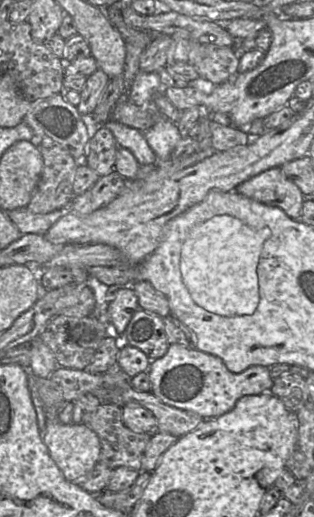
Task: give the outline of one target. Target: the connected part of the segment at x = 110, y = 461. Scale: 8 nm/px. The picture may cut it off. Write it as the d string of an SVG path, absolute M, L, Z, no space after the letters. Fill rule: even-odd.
M101 403L96 410L84 412L82 424L92 429L100 440L101 452L99 462L111 469L128 467L140 472L142 458L152 434L135 433L127 428L122 419L122 407L109 403Z

